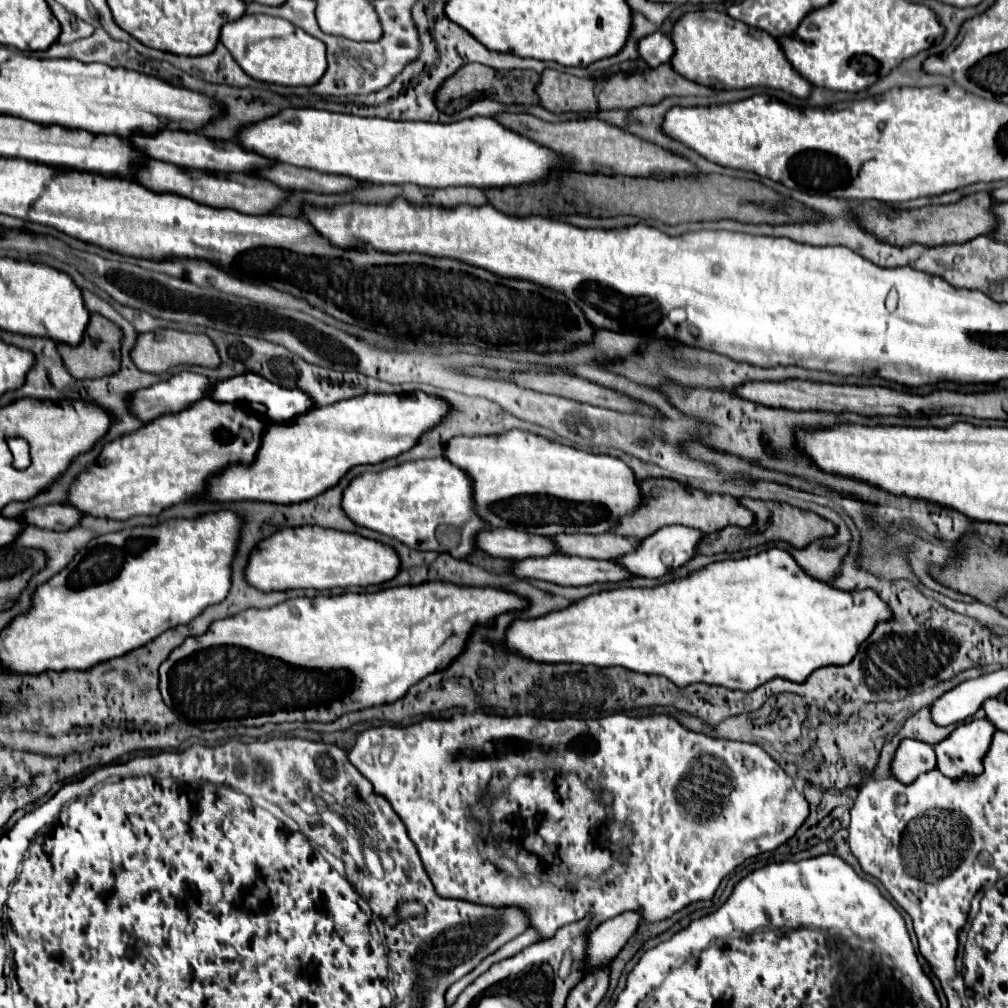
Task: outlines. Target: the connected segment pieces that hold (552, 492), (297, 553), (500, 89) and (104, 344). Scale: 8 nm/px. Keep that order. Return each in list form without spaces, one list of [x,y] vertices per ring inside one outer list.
[[[510,430],[508,434],[488,438],[458,436],[444,444],[444,458],[470,476],[474,514],[490,528],[514,528],[540,536],[562,534],[558,530],[566,530],[566,534],[604,534],[614,528],[620,516],[638,506],[636,478],[622,460],[594,456],[522,430]]]
[[[284,528],[256,544],[244,568],[244,578],[260,592],[280,590],[326,590],[348,586],[382,584],[398,574],[398,556],[390,546],[366,540],[358,534],[328,528]]]
[[[464,64],[454,76],[444,80],[444,84],[436,90],[434,102],[440,112],[454,114],[472,104],[476,98],[496,98],[502,104],[538,104],[538,96],[534,92],[540,74],[534,70],[494,70],[482,64]]]
[[[92,314],[88,328],[84,332],[84,338],[78,346],[70,348],[66,344],[58,344],[60,358],[64,362],[64,368],[74,376],[76,380],[94,380],[94,378],[104,378],[110,374],[116,374],[120,370],[120,330],[110,324],[110,320]]]

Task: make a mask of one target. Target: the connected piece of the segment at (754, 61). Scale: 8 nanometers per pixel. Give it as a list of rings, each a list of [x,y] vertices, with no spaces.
[[[696,10],[680,16],[672,28],[674,56],[670,66],[684,78],[708,86],[712,90],[740,90],[740,88],[772,88],[784,90],[794,98],[806,98],[810,94],[810,82],[804,80],[790,68],[788,60],[782,58],[778,40],[770,38],[768,32],[746,26],[730,18],[726,12]]]

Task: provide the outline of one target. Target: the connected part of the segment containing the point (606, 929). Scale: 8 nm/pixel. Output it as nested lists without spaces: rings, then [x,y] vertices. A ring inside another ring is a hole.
[[[622,912],[622,914],[614,916],[614,918],[602,922],[602,924],[590,934],[590,938],[588,938],[588,966],[586,966],[586,970],[590,970],[592,966],[598,966],[598,964],[602,964],[602,962],[610,962],[610,960],[624,948],[624,944],[628,942],[628,938],[638,930],[640,920],[642,920],[642,918],[640,918],[638,912]]]

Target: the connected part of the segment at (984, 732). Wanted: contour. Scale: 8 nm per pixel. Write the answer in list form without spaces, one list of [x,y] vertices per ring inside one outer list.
[[[972,720],[972,722],[964,722],[960,724],[948,738],[944,738],[942,742],[938,742],[934,746],[936,750],[936,756],[938,756],[938,764],[936,768],[948,776],[948,778],[960,778],[964,774],[970,774],[970,776],[976,776],[978,772],[982,772],[982,756],[988,752],[990,748],[990,742],[992,742],[992,734],[994,734],[994,724],[990,720]]]

